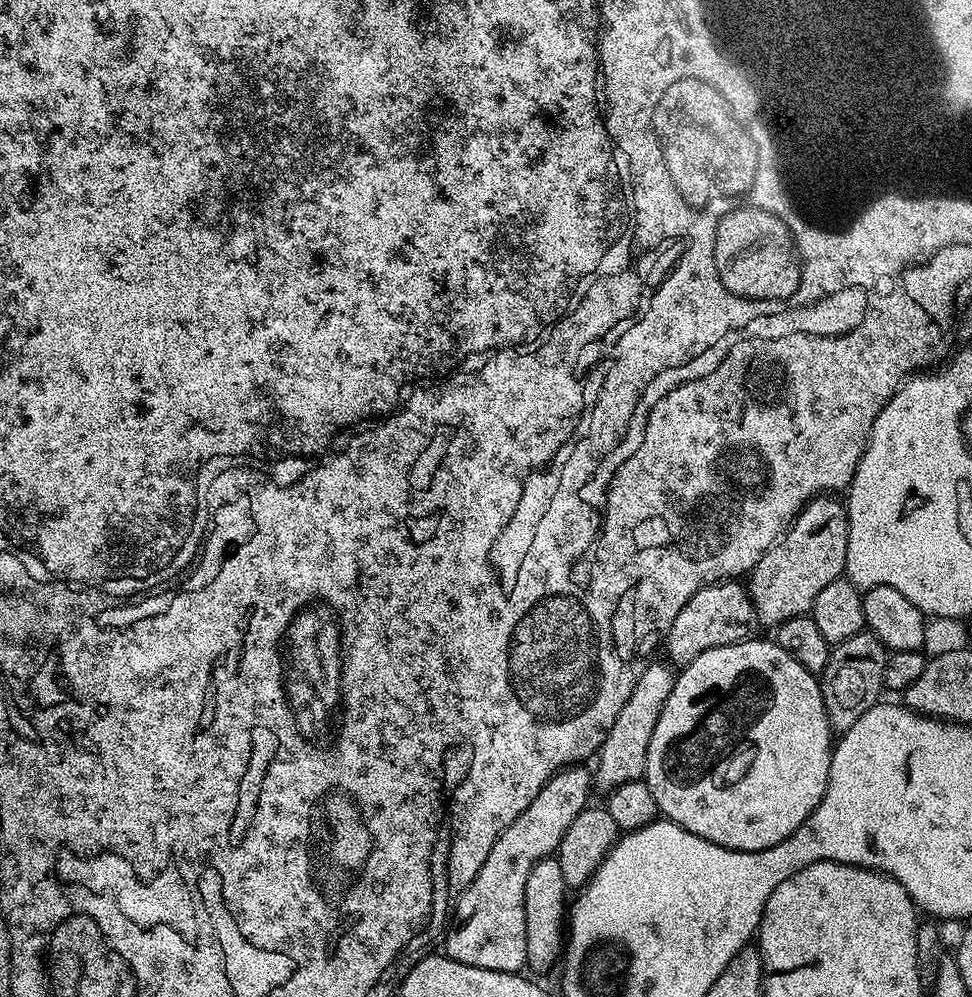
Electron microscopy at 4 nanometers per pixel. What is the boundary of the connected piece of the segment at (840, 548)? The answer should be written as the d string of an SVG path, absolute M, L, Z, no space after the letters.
M825 494L809 500L776 545L766 550L752 567L746 587L756 605L756 619L761 625L775 626L795 616L809 615L814 598L818 598L830 582L844 576L848 510L845 501L836 498Z

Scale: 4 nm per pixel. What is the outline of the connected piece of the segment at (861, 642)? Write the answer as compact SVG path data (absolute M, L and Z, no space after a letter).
M867 630L854 634L854 638L846 638L846 642L835 645L829 651L828 661L818 679L833 733L842 734L854 726L854 722L858 722L858 718L862 718L862 714L866 714L866 710L873 708L881 699L880 692L885 691L884 663L889 655L884 643Z

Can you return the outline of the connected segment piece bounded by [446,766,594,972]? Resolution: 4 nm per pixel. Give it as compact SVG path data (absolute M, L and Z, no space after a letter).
M569 766L555 772L548 781L540 787L534 802L506 826L506 830L494 842L490 854L486 854L486 862L482 862L482 870L478 870L468 887L459 893L454 904L454 920L456 925L447 933L448 948L446 955L462 962L466 966L478 966L482 970L498 970L499 972L520 972L528 963L526 954L526 906L524 905L524 887L526 878L530 878L530 870L540 860L553 855L562 842L562 834L570 830L570 822L578 818L583 808L589 807L588 795L594 792L594 776L584 766Z

